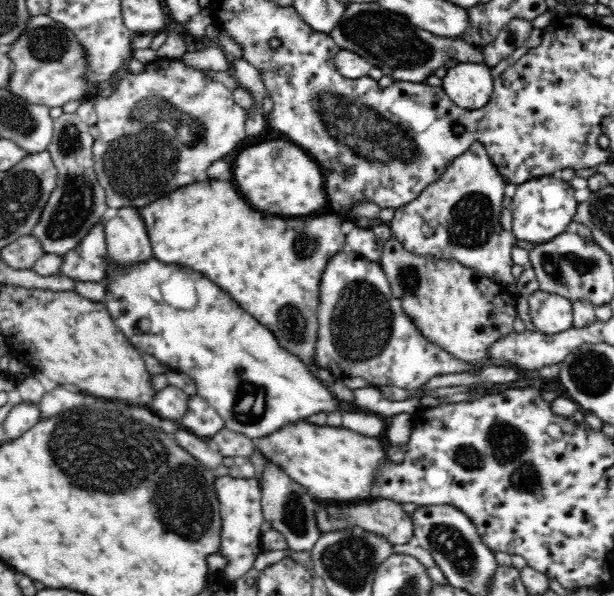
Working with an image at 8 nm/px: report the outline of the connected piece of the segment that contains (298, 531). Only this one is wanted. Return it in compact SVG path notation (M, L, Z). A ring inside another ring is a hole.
M266 460L266 466L263 480L258 481L261 487L261 513L264 515L264 521L272 525L272 530L277 530L285 536L289 549L312 550L322 534L317 527L317 517L315 517L320 501L311 496L305 487L295 484L283 469L277 468L271 461Z

